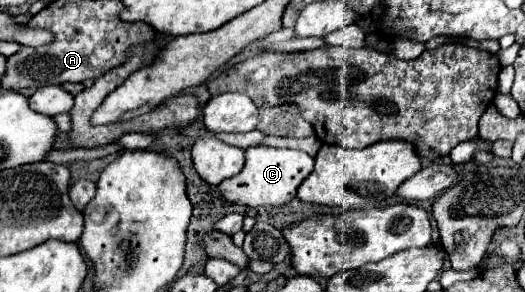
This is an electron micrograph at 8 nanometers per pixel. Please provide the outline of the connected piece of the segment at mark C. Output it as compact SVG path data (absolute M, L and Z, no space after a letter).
M248 147L244 169L236 177L222 181L218 185L218 191L230 203L246 207L260 207L260 205L278 207L290 203L296 197L296 189L312 169L314 169L314 159L304 151L276 149L276 147Z

